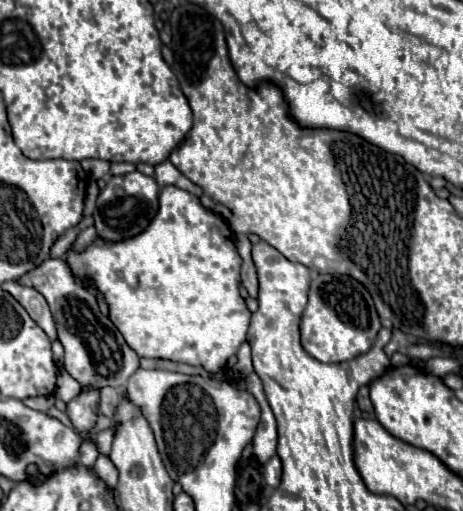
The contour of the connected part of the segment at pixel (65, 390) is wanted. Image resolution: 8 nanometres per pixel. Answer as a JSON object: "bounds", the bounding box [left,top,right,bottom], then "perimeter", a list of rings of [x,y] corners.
{"bounds":[56,370,80,402],"perimeter":[[[60,370],[58,382],[56,382],[56,396],[66,402],[66,400],[72,400],[78,392],[80,392],[80,384],[66,370]]]}

